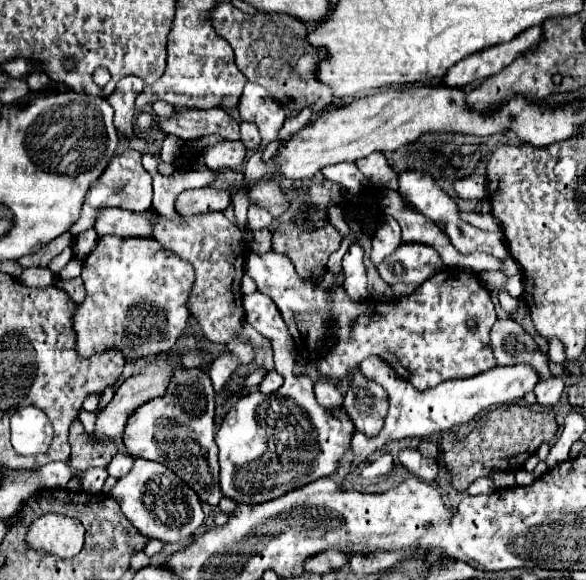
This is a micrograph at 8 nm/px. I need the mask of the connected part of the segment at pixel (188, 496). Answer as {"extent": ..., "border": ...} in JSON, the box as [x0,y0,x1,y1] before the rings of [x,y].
{"extent":[110,459,204,543],"border":[[[136,459],[132,471],[120,477],[110,489],[110,497],[116,499],[132,525],[150,539],[160,539],[166,543],[186,541],[204,523],[202,505],[196,493],[184,485],[184,481],[180,481],[180,477],[176,477],[170,469],[148,459]]]}

